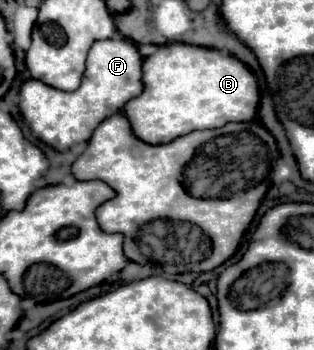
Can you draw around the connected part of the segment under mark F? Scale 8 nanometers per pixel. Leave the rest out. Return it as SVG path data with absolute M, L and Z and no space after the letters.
M108 38L108 40L100 40L100 42L94 42L92 50L88 52L88 62L86 62L86 72L84 72L84 78L82 78L82 84L76 92L62 92L62 90L56 90L40 80L28 80L22 84L20 88L20 112L26 120L26 124L30 126L32 134L42 142L46 142L48 146L56 148L56 150L70 150L70 146L74 144L80 144L80 142L88 142L88 138L92 138L96 126L112 116L112 114L118 114L128 100L136 98L142 94L144 90L144 84L142 84L142 62L144 58L140 56L138 48L132 44L130 40L116 40L116 38Z

